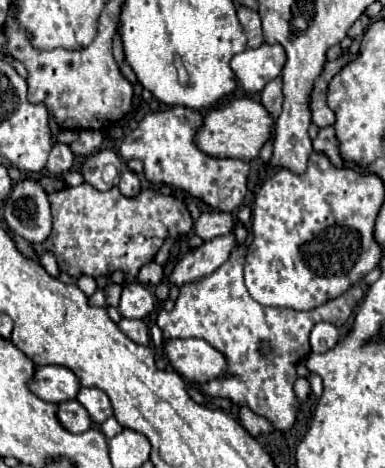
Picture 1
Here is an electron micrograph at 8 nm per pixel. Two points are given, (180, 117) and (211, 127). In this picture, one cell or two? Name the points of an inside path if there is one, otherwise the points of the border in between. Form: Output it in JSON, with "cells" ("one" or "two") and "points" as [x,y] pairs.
{"cells":"two","points":[[204,112],[200,131],[197,131],[195,137],[198,148],[204,154],[212,156],[212,158],[233,158],[249,163]]}

